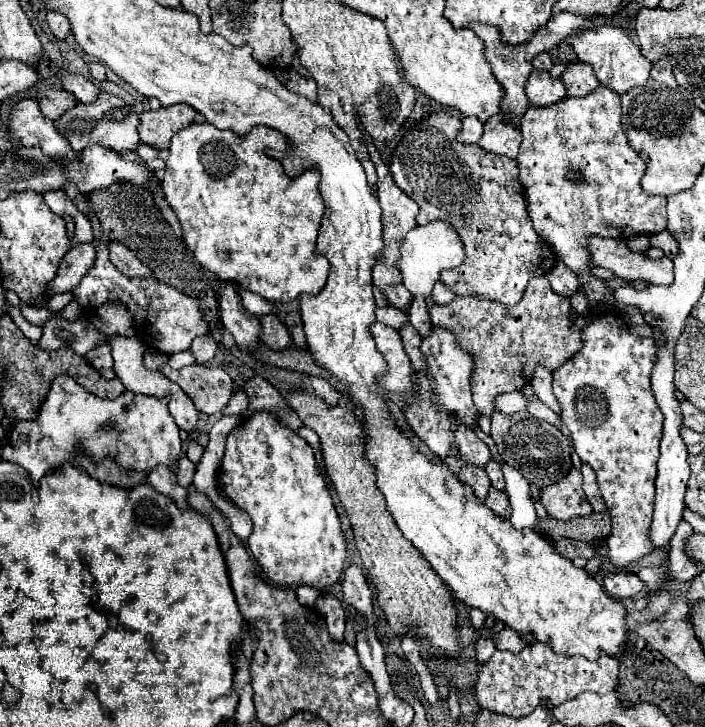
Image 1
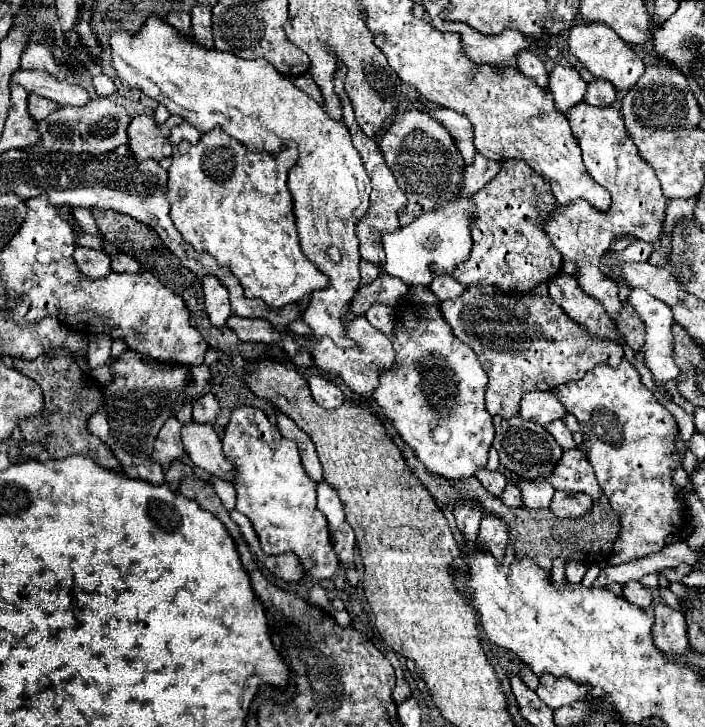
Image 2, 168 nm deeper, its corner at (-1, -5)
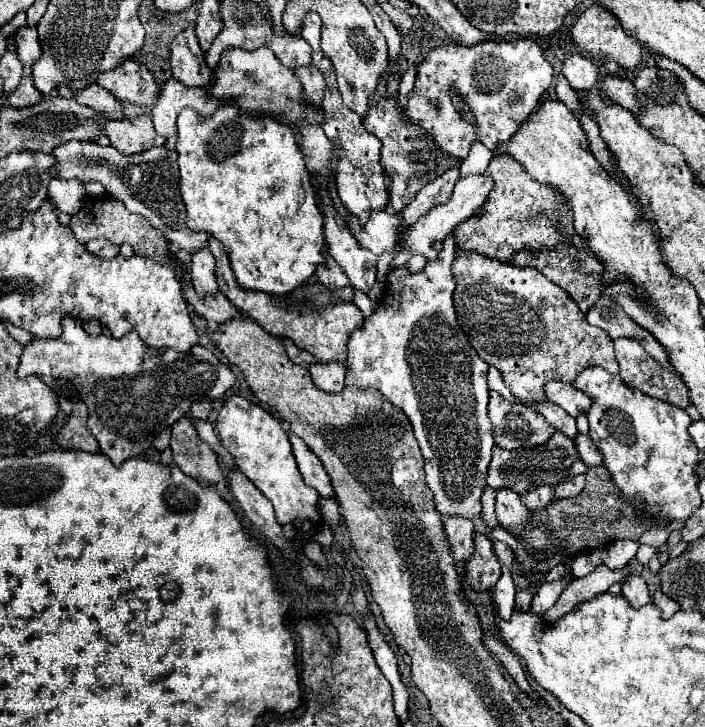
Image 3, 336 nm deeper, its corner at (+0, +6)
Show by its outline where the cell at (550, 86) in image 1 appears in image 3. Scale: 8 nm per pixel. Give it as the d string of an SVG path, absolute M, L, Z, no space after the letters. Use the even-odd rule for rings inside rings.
M572 54L564 60L560 74L568 80L572 90L590 90L598 82L598 66L582 54Z

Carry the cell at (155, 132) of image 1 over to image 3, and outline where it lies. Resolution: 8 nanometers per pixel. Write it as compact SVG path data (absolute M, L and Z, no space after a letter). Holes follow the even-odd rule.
M140 114L136 118L126 120L108 120L102 134L106 134L110 138L110 144L122 154L144 152L146 148L166 144L166 138L154 132L152 116L148 114Z

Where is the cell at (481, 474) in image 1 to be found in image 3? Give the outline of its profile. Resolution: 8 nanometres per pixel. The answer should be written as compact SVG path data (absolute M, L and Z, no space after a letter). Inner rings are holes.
M446 516L444 528L446 528L446 536L450 540L450 550L454 552L454 560L464 562L466 556L470 556L470 552L474 552L472 520L466 520L464 516L450 516L450 518Z

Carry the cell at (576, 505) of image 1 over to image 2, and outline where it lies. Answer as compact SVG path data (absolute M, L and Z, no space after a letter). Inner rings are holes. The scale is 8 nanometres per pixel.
M555 491L551 501L551 511L557 517L577 517L585 515L593 507L593 499L583 493L567 493L567 491Z

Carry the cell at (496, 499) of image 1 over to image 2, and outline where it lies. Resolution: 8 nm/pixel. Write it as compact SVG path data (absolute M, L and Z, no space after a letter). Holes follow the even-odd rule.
M483 515L479 537L477 537L477 547L483 551L491 551L491 555L495 555L497 563L503 561L505 547L507 547L505 523L493 515Z

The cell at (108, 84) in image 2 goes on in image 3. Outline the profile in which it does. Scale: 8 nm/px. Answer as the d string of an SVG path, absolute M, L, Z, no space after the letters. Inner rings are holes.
M128 60L112 68L110 72L102 72L98 76L98 84L112 92L120 100L128 100L132 104L142 104L152 108L158 96L158 86L146 66L136 60Z

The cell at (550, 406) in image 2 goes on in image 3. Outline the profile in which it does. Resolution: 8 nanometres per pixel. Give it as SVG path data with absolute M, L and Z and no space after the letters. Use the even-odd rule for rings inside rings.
M548 382L544 384L544 394L546 400L552 404L558 404L560 408L564 408L570 416L578 416L582 412L586 412L586 408L590 406L590 398L576 390L572 384L564 384L564 382Z

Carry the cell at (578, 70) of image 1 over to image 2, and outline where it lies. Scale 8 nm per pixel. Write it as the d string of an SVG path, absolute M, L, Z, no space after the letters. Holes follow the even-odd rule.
M595 79L587 87L585 103L595 105L595 107L607 107L607 105L613 105L615 103L615 97L617 97L617 91L615 91L615 87L613 87L611 81Z

